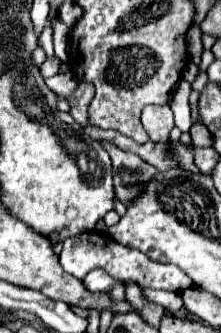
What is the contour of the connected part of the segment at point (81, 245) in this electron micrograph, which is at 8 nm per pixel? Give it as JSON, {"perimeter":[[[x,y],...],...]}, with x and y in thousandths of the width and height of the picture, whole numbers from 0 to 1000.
{"perimeter":[[[389,694],[371,706],[299,718],[281,730],[281,754],[271,754],[271,796],[290,802],[299,820],[335,826],[344,838],[380,838],[416,808],[471,808],[516,838],[534,838],[534,844],[579,844],[588,838],[588,844],[624,850],[633,862],[742,868],[742,874],[787,874],[787,880],[842,874],[851,862],[869,862],[869,844],[851,838],[851,826],[814,802],[688,784],[652,760],[507,724],[462,694]]]}

